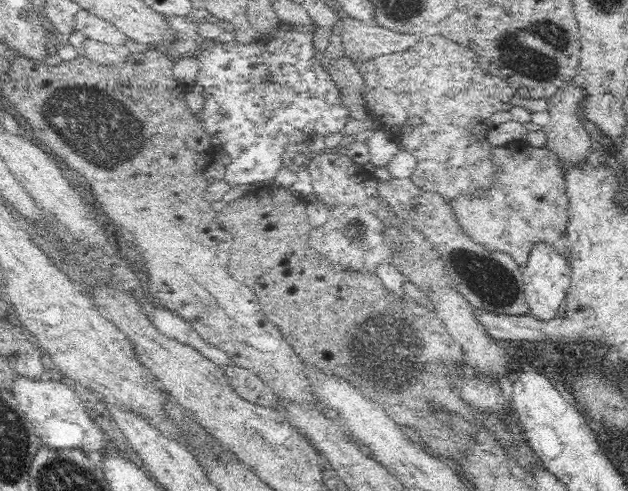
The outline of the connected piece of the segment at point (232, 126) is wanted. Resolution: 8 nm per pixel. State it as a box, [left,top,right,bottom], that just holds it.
[194,24,350,186]

